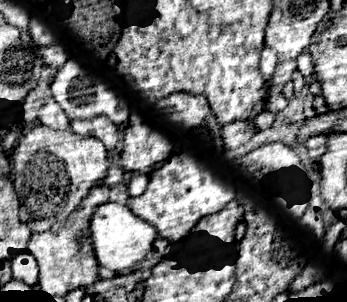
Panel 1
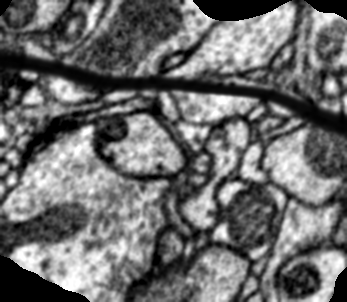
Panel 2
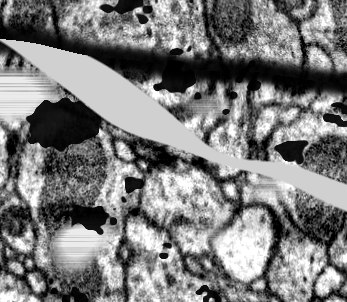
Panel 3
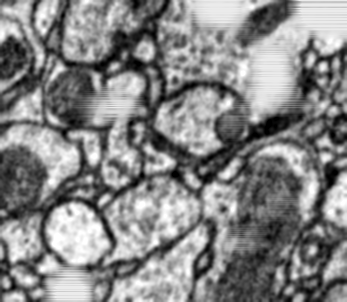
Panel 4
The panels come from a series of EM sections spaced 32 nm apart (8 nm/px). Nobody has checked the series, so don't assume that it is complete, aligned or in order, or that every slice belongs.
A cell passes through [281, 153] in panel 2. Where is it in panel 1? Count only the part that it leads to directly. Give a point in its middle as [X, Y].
[53, 170]

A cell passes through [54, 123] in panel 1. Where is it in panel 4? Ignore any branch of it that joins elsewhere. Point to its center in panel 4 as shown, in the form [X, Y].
[25, 108]

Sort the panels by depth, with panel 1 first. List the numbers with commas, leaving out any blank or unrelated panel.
1, 3, 4, 2

